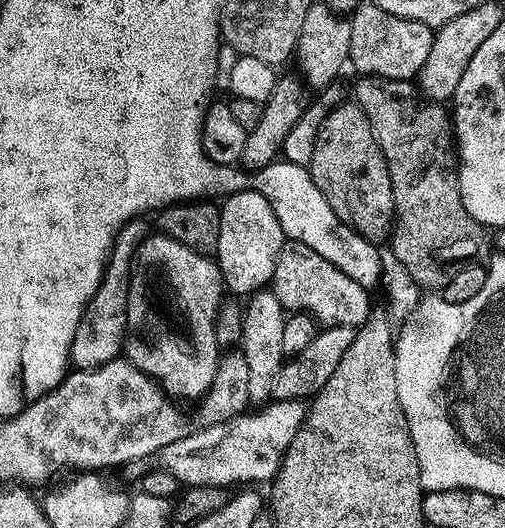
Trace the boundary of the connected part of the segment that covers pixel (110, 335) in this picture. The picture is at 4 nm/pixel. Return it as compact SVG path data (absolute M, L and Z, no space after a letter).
M133 220L128 223L120 232L119 241L125 242L126 245L132 246L132 249L123 244L117 245L112 251L109 259L104 279L100 282L100 287L96 290L96 295L88 302L88 309L84 314L84 321L79 329L76 330L76 339L72 342L71 365L78 370L97 370L98 367L104 366L108 362L113 362L116 358L121 357L122 351L126 346L126 331L128 329L128 287L132 277L134 267L134 250L149 237L150 231L144 220Z

